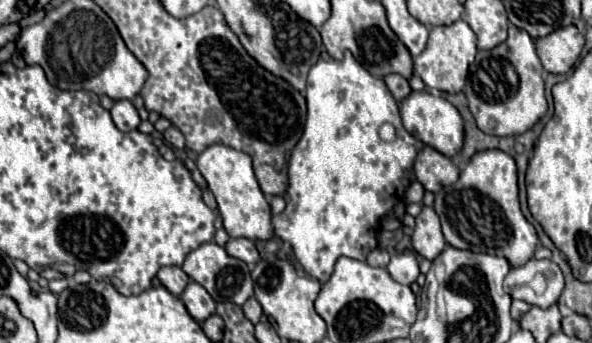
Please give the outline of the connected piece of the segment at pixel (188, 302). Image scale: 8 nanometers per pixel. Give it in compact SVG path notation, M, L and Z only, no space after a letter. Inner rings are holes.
M189 282L183 290L183 294L179 296L187 308L187 312L197 320L203 322L205 318L209 318L215 312L215 302L209 296L209 292L197 284L197 282Z

